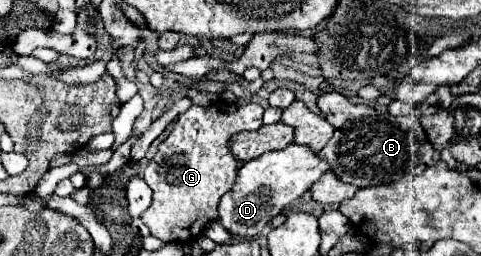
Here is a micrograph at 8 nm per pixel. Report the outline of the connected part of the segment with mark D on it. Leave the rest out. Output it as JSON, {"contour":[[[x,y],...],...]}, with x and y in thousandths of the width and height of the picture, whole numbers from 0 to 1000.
{"contour":[[[613,566],[584,590],[559,590],[509,645],[501,645],[489,723],[476,754],[464,762],[455,793],[455,863],[493,926],[530,926],[547,887],[580,840],[593,809],[617,785],[647,723],[684,660],[684,637],[667,621],[642,566]]]}

